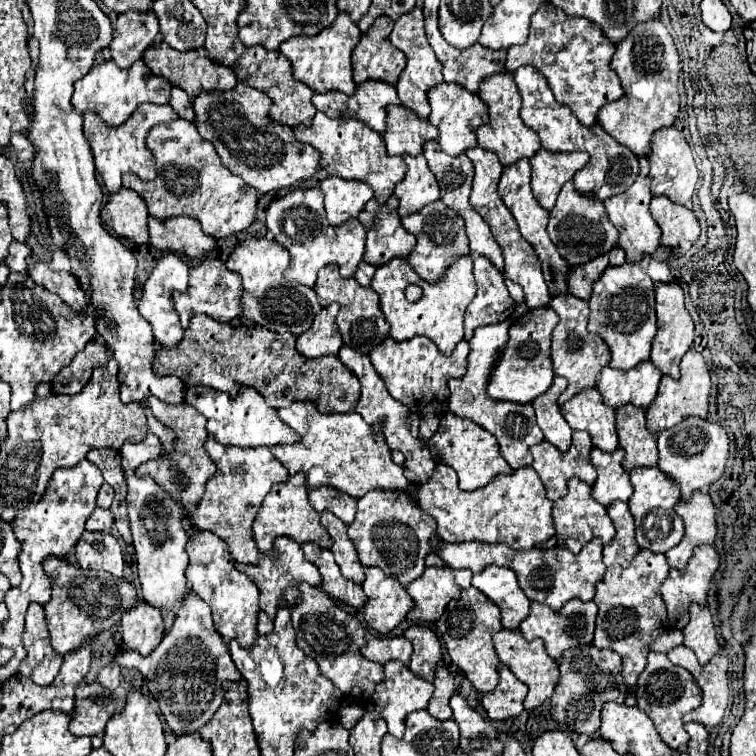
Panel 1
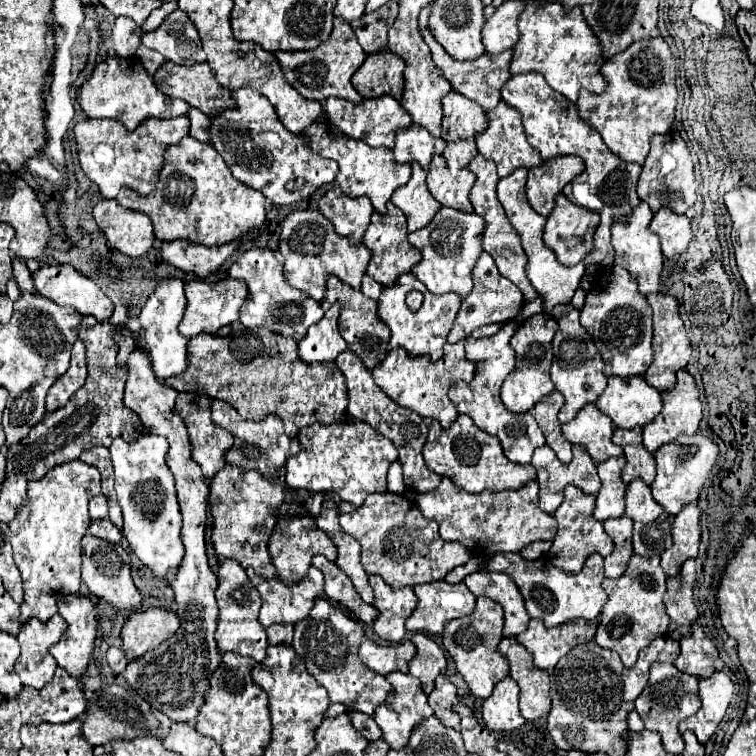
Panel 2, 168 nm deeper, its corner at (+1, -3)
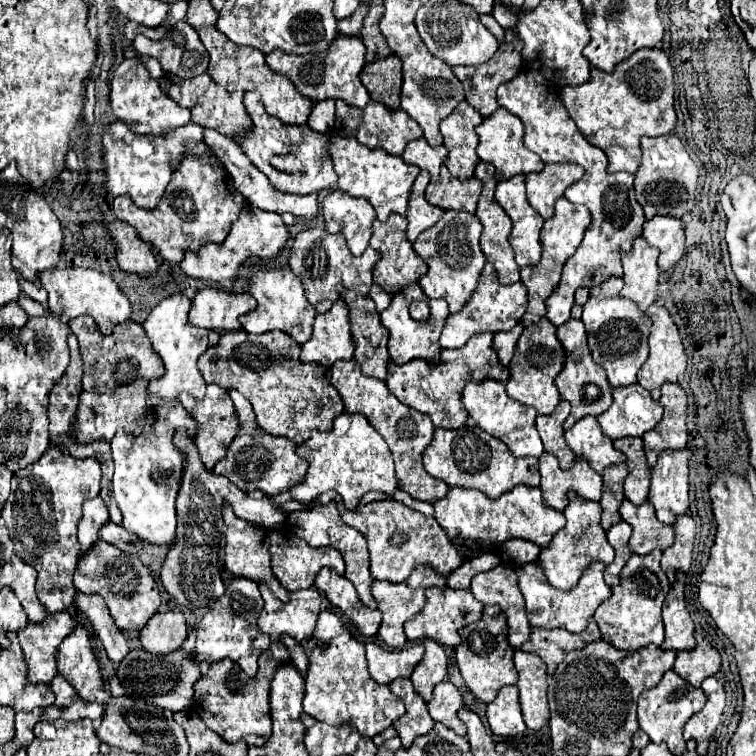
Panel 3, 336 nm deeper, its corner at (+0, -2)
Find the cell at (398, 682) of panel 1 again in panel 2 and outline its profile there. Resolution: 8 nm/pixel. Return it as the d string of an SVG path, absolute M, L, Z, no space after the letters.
M391 672L385 678L393 686L393 694L389 696L389 700L385 704L381 704L377 708L375 722L383 730L383 740L387 740L393 750L401 750L407 744L407 740L409 740L411 730L415 728L415 724L419 724L423 718L433 716L433 710L429 708L427 696L423 694L417 678L413 678L411 674L401 674L401 672Z

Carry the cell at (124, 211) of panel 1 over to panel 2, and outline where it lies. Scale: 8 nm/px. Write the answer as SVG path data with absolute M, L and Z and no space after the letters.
M101 200L93 208L93 216L109 244L121 254L141 258L153 246L153 226L143 212L127 210L115 200Z

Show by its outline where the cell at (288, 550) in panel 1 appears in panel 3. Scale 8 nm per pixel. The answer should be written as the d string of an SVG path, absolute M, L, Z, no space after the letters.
M260 583L260 593L264 599L264 609L258 617L260 631L276 637L280 633L288 633L296 641L312 637L312 629L316 627L316 619L324 601L324 595L316 585L288 593L286 603L272 595L266 583Z

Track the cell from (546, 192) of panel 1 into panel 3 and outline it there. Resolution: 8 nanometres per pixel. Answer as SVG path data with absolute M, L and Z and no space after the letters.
M554 163L546 165L540 173L526 175L528 203L538 211L540 217L550 219L554 213L554 201L564 195L566 187L578 181L584 169L576 163Z

